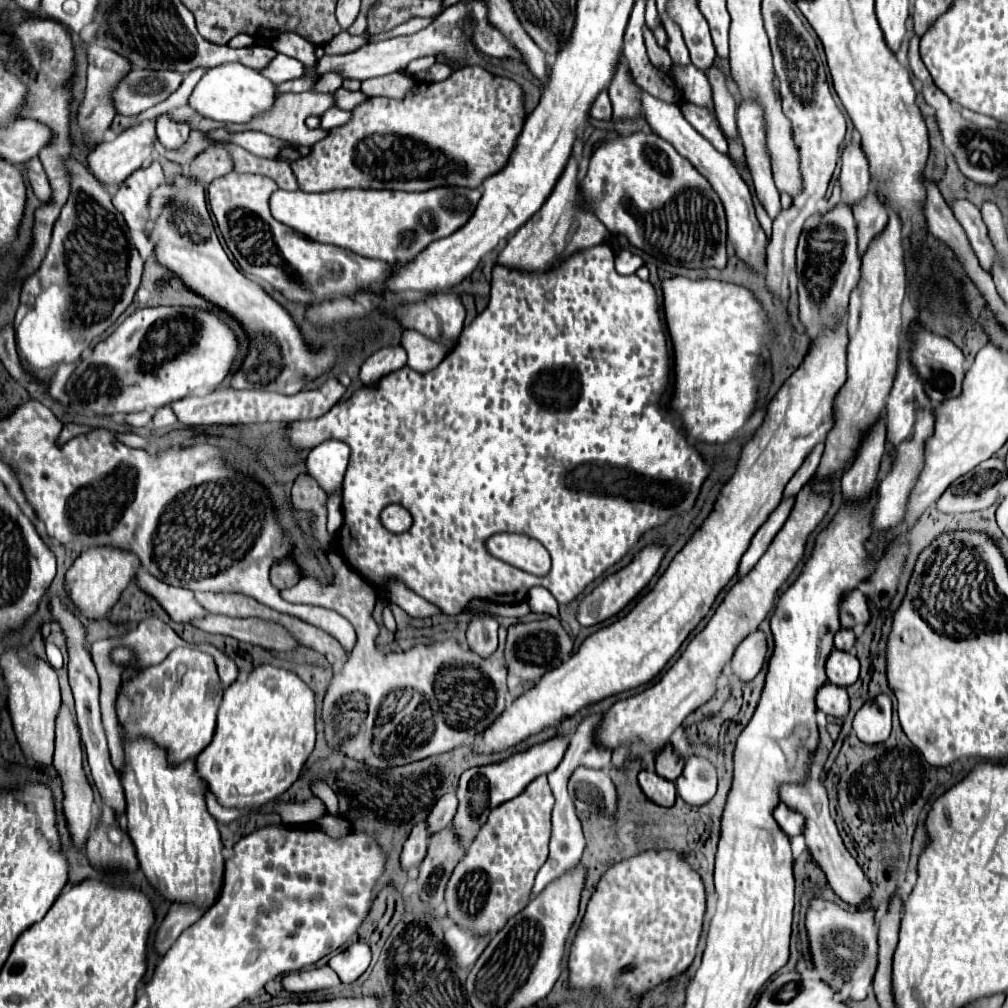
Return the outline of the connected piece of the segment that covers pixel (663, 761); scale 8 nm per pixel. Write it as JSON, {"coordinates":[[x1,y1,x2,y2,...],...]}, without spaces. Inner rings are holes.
{"coordinates":[[668,745,656,757,656,773,668,781,676,781,682,773,684,759,680,759]]}

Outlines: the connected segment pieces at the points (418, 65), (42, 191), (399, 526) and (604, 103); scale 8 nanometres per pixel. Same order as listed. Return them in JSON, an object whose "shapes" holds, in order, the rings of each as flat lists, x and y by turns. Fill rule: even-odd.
{"shapes":[[[428,56,420,59,416,59,408,65,408,73,414,75,419,71,427,70,436,63,436,57]],[[30,159,28,161,28,181,36,193,36,197,42,201,42,203,50,203,52,201,52,187,48,183,48,177,46,177,46,171,40,163,40,159]],[[388,505,382,511,382,525,390,533,404,533,412,525,412,517,402,505]],[[608,93,600,95,600,99,592,105,592,118,609,121,612,118,612,104,608,99]]]}

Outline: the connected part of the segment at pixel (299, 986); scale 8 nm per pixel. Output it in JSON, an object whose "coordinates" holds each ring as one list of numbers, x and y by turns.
{"coordinates":[[324,965,318,969,310,969,310,971,288,973,288,975,284,975,282,985,290,993,310,993,310,991,338,987,340,979,328,965]]}

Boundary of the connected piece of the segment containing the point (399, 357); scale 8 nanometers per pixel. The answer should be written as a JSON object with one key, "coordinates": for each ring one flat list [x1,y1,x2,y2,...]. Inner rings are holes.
{"coordinates":[[384,347,384,349,376,351,362,365,360,383,370,385,374,381,380,381,384,375,402,369,406,365,406,359,408,359,408,355,406,355,404,347]]}

